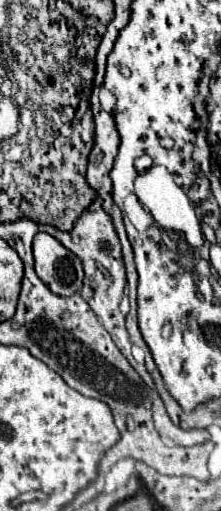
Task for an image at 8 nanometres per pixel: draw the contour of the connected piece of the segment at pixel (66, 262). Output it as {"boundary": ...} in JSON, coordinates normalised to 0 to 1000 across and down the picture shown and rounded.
{"boundary":[[[172,456],[145,476],[154,523],[199,558],[253,577],[335,577],[371,566],[371,515],[271,472],[217,456]]]}

